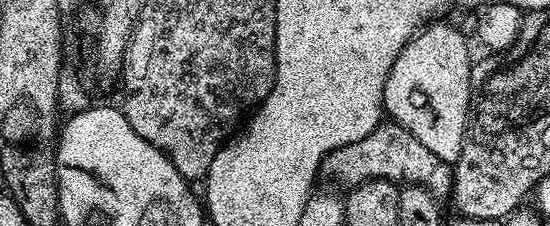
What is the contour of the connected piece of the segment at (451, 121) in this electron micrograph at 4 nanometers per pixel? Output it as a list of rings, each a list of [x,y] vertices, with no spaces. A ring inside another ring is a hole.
[[[431,22],[404,46],[384,86],[384,112],[393,123],[406,128],[436,158],[453,162],[460,158],[470,114],[470,48],[450,24]]]

